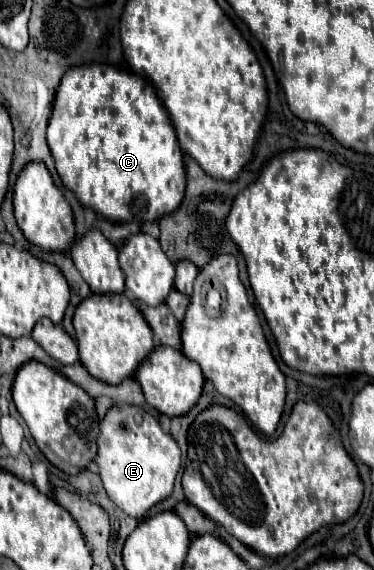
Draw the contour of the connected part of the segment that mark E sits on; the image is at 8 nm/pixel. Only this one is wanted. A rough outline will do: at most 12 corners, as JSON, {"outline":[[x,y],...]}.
{"outline":[[112,407],[96,465],[130,517],[172,495],[180,447],[140,407]]}

